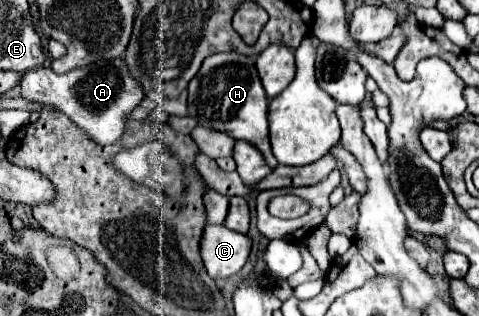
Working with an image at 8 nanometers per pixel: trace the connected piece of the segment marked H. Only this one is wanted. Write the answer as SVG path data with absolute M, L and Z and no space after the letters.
M221 52L205 58L201 70L189 82L189 116L195 118L199 126L227 132L235 140L251 142L267 158L267 164L275 168L277 160L271 154L267 106L269 98L261 86L253 58L237 52Z

